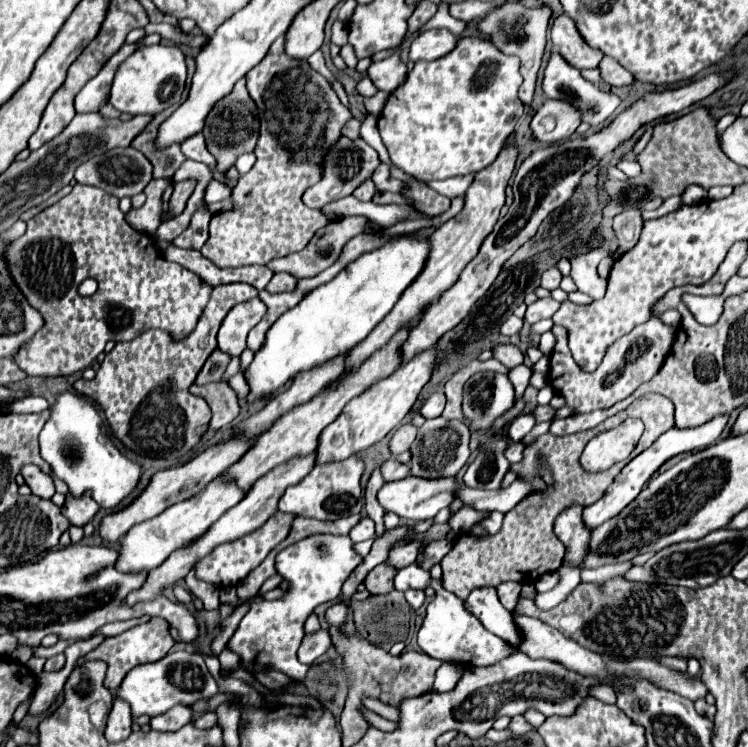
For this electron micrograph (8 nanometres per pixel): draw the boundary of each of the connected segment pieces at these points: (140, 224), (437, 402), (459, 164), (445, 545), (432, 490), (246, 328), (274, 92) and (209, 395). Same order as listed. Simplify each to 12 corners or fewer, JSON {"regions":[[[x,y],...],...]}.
{"regions":[[[152,180],[144,206],[130,210],[126,222],[154,234],[162,218],[162,192],[168,180]],[[442,390],[434,392],[420,408],[422,418],[440,416],[446,404]],[[480,36],[416,62],[378,130],[424,184],[492,164],[524,112]],[[432,542],[422,568],[440,562],[452,548],[450,542]],[[404,480],[384,484],[386,512],[420,522],[454,500],[456,480]],[[260,298],[234,306],[218,330],[218,348],[230,356],[246,350],[260,322]],[[284,36],[246,74],[256,164],[214,214],[216,266],[300,252],[302,194],[352,118]],[[226,382],[192,386],[212,410],[210,430],[228,426],[240,412]]]}

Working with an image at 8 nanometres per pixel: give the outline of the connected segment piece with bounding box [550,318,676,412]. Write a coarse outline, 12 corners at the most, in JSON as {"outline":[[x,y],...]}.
{"outline":[[554,326],[550,384],[576,412],[610,408],[664,364],[676,329],[636,326],[588,374]]}

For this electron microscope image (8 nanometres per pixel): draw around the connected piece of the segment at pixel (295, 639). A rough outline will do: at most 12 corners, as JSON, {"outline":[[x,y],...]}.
{"outline":[[350,536],[280,550],[289,582],[252,602],[228,646],[250,672],[300,682],[304,622],[338,598],[362,558]]}

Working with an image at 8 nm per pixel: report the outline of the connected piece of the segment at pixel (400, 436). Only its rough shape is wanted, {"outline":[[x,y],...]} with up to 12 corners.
{"outline":[[400,426],[388,448],[392,454],[406,452],[416,438],[416,426]]}

